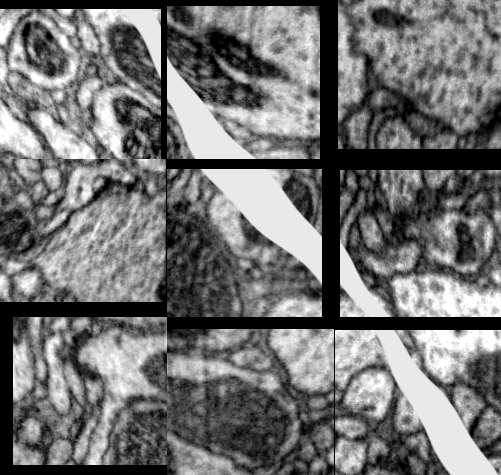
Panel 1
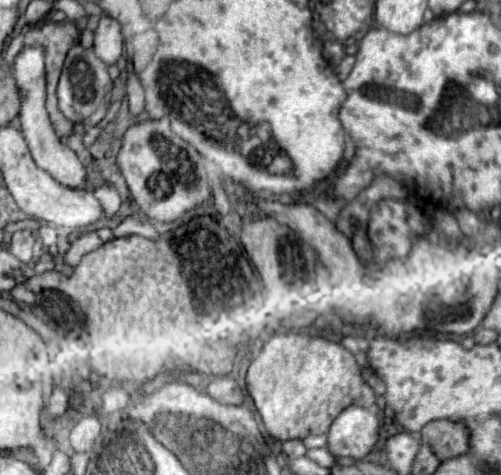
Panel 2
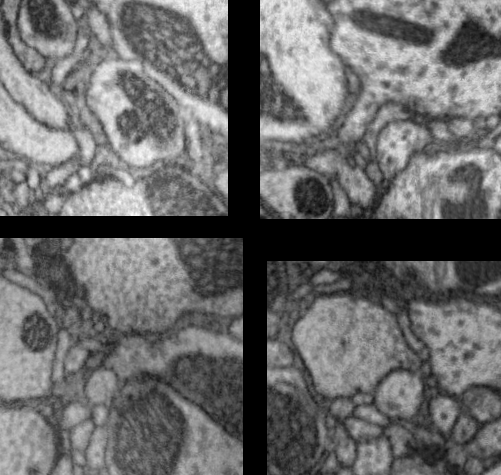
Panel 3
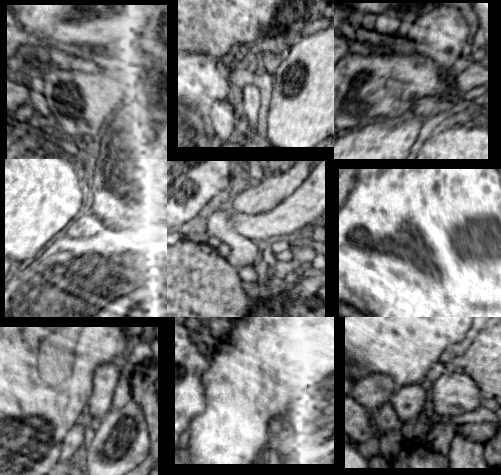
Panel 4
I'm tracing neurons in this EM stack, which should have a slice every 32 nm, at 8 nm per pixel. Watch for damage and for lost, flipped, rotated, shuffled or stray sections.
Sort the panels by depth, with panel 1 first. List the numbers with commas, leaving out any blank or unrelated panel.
1, 4, 3, 2

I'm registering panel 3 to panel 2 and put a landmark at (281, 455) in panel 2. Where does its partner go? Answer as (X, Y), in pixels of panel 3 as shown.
(330, 414)

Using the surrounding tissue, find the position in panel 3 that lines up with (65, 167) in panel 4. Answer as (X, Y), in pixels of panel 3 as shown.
(326, 302)

